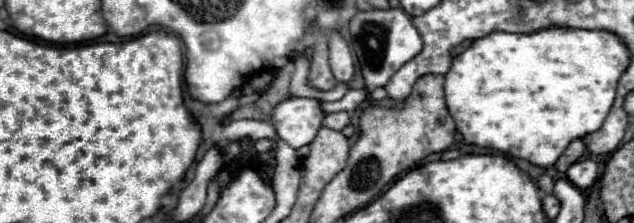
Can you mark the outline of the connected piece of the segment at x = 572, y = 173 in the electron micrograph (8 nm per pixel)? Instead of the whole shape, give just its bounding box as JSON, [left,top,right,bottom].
[566,158,598,188]

